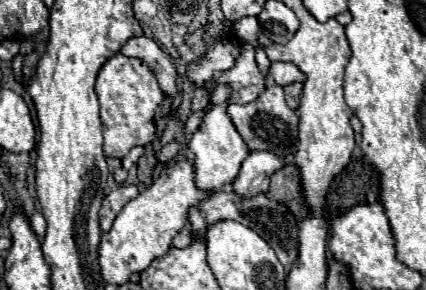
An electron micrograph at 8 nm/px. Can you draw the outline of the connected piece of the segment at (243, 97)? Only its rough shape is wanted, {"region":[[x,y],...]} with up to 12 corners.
{"region":[[240,41],[236,65],[214,83],[232,89],[228,103],[252,103],[264,89],[256,47]]}

